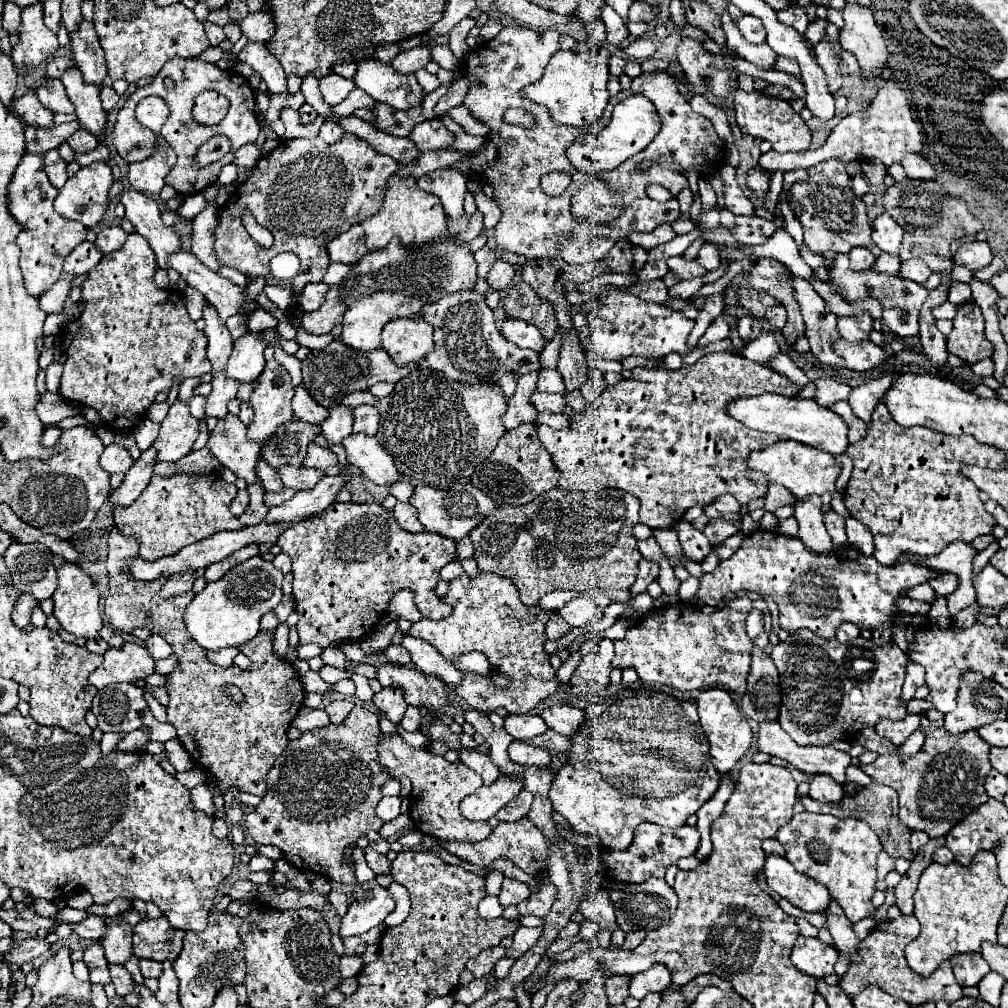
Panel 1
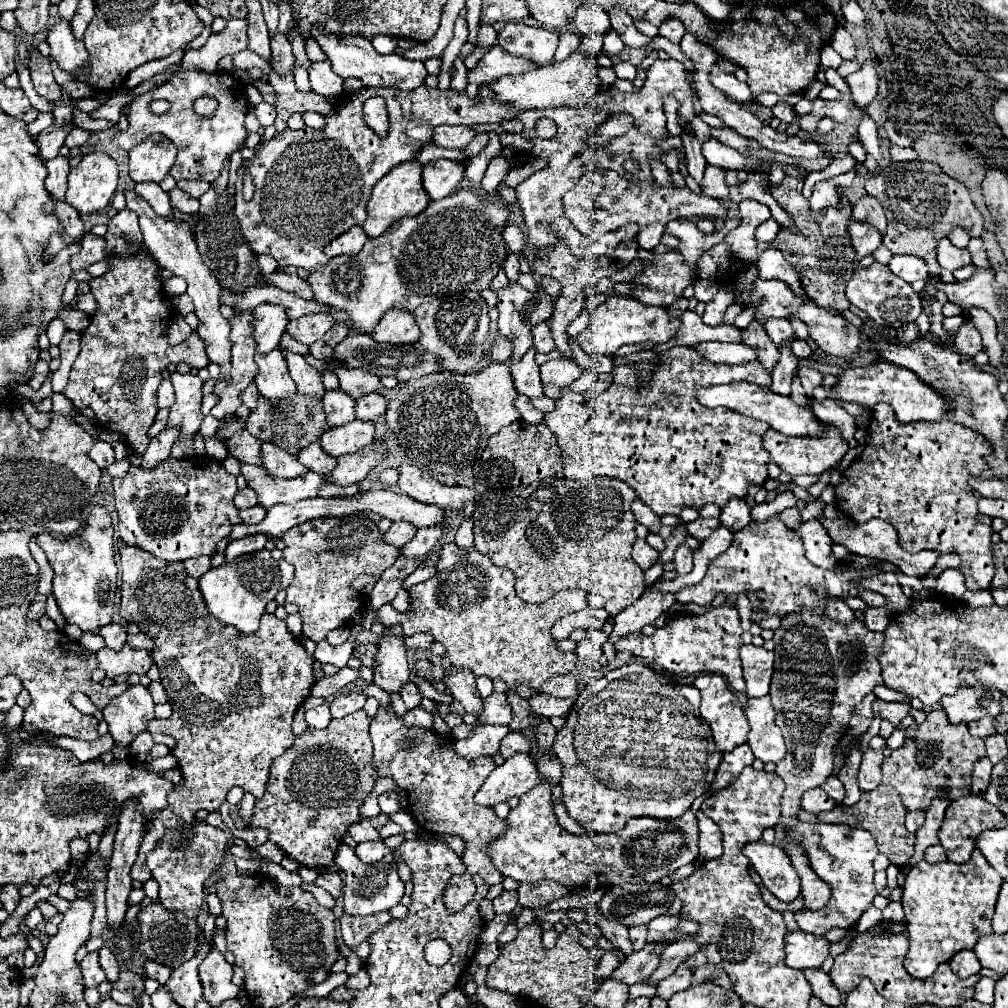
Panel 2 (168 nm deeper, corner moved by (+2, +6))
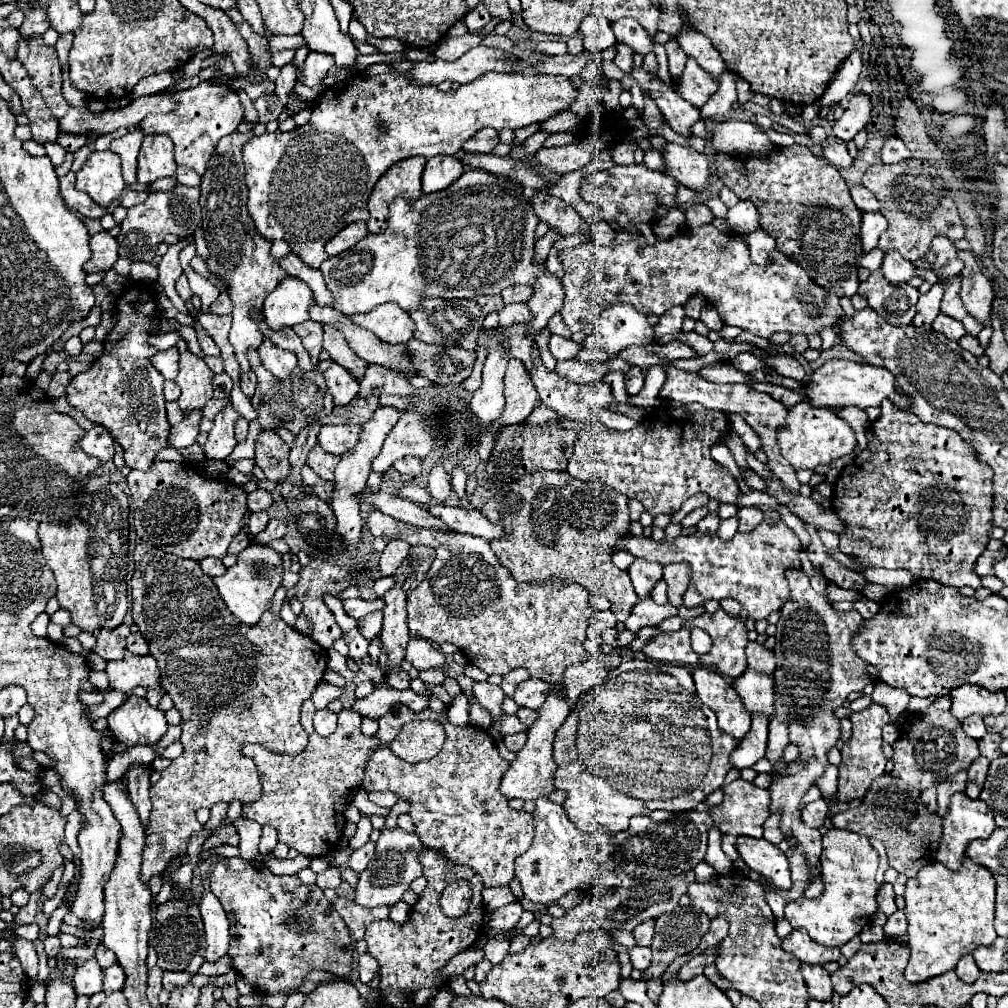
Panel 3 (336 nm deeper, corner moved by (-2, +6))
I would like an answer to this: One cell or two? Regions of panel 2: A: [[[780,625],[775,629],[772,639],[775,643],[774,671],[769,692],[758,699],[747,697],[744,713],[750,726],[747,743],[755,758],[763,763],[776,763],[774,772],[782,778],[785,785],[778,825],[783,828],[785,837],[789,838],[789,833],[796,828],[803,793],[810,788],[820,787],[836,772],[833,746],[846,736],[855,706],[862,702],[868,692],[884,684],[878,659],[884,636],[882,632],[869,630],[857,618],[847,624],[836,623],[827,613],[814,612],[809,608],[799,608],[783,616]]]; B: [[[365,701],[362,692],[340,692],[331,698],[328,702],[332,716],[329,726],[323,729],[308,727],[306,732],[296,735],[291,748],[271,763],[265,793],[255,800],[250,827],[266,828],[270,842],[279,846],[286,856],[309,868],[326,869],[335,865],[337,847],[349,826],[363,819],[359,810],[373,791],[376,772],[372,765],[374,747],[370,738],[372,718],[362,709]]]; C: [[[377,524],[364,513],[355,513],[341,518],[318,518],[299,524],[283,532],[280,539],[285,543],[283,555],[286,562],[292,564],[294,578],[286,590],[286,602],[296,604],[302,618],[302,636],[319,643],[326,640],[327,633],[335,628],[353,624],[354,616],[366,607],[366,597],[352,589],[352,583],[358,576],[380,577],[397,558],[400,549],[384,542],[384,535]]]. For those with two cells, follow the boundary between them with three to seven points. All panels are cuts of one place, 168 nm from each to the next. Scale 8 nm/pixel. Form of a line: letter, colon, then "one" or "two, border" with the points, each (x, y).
A: two, border (768, 692), (775, 713), (774, 723), (778, 727), (785, 745), (785, 753), (776, 763)
B: two, border (361, 709), (346, 715), (332, 719)
C: one

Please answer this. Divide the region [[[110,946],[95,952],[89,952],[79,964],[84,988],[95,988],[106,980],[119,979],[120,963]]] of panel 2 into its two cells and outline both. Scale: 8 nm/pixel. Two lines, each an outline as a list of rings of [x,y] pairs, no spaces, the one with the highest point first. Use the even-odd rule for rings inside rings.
[[[109,945],[98,950],[99,965],[101,965],[107,981],[109,982],[117,981],[117,979],[119,979],[119,971],[121,969],[120,963],[113,953],[114,952],[110,949]]]
[[[89,952],[79,964],[84,988],[95,988],[107,980],[105,972],[99,965],[98,952]]]

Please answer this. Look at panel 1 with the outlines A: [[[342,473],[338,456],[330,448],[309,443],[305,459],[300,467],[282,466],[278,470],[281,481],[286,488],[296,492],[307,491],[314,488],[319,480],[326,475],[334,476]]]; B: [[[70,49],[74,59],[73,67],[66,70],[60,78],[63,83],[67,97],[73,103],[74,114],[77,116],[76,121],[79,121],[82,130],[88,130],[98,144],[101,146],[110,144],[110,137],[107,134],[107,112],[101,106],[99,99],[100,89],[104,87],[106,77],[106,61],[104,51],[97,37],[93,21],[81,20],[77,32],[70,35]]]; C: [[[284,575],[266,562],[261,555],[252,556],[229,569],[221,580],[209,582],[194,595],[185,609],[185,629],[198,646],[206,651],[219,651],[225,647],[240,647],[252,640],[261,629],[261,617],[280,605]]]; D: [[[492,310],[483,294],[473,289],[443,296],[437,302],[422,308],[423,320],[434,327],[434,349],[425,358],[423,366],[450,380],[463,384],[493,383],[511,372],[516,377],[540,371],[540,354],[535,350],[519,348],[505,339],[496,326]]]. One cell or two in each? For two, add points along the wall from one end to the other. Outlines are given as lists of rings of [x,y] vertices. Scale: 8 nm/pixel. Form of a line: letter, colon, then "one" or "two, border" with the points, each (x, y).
A: two, border (302, 465), (316, 467), (326, 474)
B: two, border (74, 65), (78, 67), (82, 78), (86, 82), (99, 89)
C: one
D: one

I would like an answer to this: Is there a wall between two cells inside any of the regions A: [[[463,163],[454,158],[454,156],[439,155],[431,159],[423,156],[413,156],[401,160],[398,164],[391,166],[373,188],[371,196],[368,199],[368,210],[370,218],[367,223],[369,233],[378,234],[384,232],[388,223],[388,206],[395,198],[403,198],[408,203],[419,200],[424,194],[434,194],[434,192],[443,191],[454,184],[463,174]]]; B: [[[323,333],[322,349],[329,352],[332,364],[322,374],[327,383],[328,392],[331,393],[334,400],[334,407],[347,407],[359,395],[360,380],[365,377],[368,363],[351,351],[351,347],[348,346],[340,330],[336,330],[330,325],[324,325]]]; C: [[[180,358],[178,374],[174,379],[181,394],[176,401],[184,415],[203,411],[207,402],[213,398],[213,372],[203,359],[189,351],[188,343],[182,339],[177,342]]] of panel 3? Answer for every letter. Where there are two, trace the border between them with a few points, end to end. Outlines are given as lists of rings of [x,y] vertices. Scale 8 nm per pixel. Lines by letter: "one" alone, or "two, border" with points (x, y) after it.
A: two, border (427, 159), (421, 175), (421, 189), (424, 192)
B: two, border (332, 363), (335, 362), (342, 366), (354, 379), (359, 381)
C: one

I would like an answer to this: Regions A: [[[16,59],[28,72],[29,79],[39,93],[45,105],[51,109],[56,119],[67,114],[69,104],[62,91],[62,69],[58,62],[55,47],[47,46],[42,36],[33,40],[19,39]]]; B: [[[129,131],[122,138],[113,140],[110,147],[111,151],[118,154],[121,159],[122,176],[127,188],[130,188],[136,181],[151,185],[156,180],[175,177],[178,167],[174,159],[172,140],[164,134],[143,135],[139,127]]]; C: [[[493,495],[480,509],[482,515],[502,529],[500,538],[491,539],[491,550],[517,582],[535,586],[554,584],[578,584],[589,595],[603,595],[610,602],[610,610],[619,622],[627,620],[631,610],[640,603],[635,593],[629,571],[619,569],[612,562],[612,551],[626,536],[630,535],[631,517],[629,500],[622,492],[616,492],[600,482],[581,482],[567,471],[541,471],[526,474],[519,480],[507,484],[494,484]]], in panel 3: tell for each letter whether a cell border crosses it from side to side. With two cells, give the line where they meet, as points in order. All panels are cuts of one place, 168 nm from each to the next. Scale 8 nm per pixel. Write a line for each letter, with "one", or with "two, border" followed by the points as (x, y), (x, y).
A: one
B: two, border (144, 135), (137, 155), (137, 165), (135, 167), (136, 180)
C: one

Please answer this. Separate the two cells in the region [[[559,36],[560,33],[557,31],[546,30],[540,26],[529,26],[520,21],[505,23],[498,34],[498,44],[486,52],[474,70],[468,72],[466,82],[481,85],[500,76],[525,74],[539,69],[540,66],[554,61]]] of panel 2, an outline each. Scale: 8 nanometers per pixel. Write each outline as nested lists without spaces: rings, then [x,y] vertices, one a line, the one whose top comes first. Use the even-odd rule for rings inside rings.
[[[513,21],[504,24],[497,37],[497,45],[504,52],[532,60],[542,66],[554,61],[559,36],[557,31]]]
[[[496,45],[486,52],[474,70],[468,72],[466,82],[481,85],[500,76],[525,74],[539,67],[540,64],[504,52],[503,48]]]

